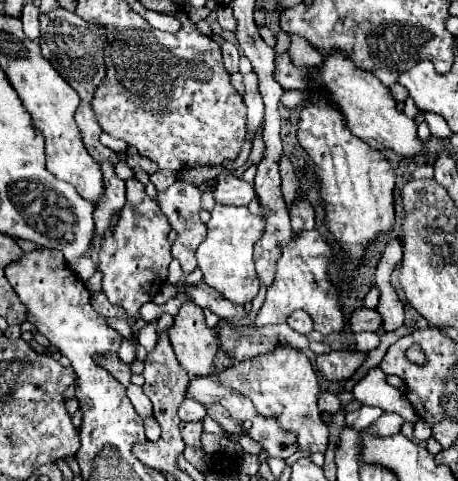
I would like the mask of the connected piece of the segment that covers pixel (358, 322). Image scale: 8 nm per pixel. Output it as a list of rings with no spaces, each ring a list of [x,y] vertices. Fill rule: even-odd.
[[[355,308],[351,314],[351,332],[363,332],[371,330],[375,332],[381,326],[381,316],[377,310],[369,308]]]

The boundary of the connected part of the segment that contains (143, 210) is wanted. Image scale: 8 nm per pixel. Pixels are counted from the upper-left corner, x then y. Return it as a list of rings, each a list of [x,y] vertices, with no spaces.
[[[127,180],[127,202],[121,208],[119,222],[109,226],[103,234],[99,248],[99,264],[103,270],[103,292],[111,304],[119,304],[127,314],[139,318],[139,308],[151,302],[167,280],[167,266],[171,262],[171,244],[167,240],[169,222],[161,208],[145,194],[145,186],[139,180]]]

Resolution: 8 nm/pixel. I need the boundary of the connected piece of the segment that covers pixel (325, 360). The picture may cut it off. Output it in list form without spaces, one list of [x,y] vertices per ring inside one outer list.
[[[329,352],[319,356],[319,372],[327,380],[347,380],[363,364],[363,352]]]

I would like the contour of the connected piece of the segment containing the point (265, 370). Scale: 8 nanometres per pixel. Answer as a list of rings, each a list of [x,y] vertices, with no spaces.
[[[277,348],[275,352],[255,356],[251,360],[227,368],[225,372],[217,374],[215,380],[251,398],[253,406],[257,408],[257,412],[261,412],[261,416],[275,418],[281,422],[281,428],[293,432],[297,436],[299,452],[325,454],[329,444],[329,428],[321,418],[321,410],[317,408],[319,384],[315,370],[303,352],[291,348]]]

